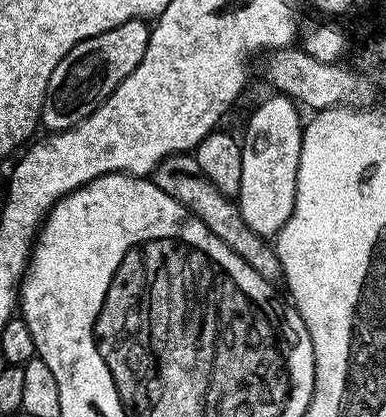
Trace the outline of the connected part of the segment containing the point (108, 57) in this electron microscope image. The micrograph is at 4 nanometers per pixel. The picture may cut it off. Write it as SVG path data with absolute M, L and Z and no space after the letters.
M138 19L79 42L51 75L41 108L40 124L44 128L46 125L46 130L60 131L75 127L90 117L113 94L115 87L135 71L147 51L149 30L150 26L144 20Z

